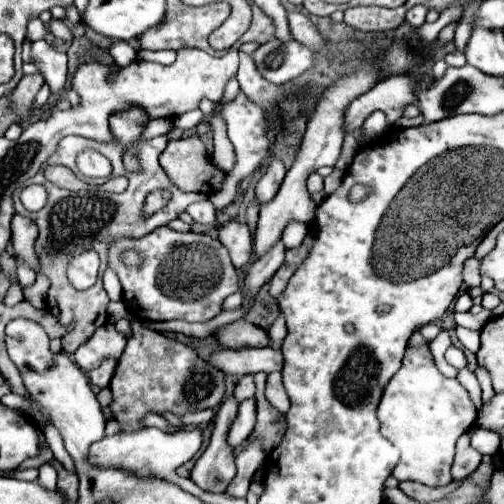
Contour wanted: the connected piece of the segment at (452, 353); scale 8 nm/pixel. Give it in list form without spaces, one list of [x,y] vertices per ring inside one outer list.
[[[450,346],[450,348],[446,350],[446,362],[452,364],[456,370],[466,368],[466,356],[462,354],[462,350],[458,350],[458,348],[454,348],[454,346]]]

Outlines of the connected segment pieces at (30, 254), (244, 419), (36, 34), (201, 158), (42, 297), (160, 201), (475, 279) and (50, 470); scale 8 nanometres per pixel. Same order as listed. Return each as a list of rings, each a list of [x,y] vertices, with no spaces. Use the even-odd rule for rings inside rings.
[[[14,214],[12,218],[12,246],[18,256],[24,258],[24,262],[38,270],[36,254],[34,254],[34,242],[38,236],[38,228],[30,218],[24,218],[20,214]]]
[[[254,398],[242,400],[240,408],[238,408],[238,416],[228,432],[228,444],[232,448],[242,444],[254,430],[254,424],[256,424],[256,400]]]
[[[40,18],[30,20],[30,24],[28,24],[28,38],[30,38],[32,42],[34,42],[34,40],[44,40],[46,34],[48,34],[48,30],[46,30],[46,26],[40,22]]]
[[[198,136],[170,140],[160,154],[160,166],[182,192],[212,196],[226,178],[226,174],[208,160],[208,150]]]
[[[36,276],[36,282],[24,288],[24,296],[34,308],[42,310],[46,304],[46,290],[48,290],[48,280],[44,276]]]
[[[156,190],[156,192],[148,194],[148,198],[144,202],[144,208],[142,208],[142,218],[148,218],[154,212],[158,212],[160,208],[164,208],[168,200],[170,200],[170,192],[168,190]]]
[[[470,258],[464,264],[464,282],[472,288],[472,286],[480,286],[480,260],[478,258]]]
[[[42,464],[40,466],[40,476],[38,476],[38,484],[44,484],[46,490],[54,490],[57,484],[57,471],[50,464]]]

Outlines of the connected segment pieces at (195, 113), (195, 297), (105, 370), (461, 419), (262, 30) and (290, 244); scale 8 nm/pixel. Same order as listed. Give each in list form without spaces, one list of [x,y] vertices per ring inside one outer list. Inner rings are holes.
[[[190,110],[190,112],[184,112],[182,116],[176,116],[176,118],[172,120],[172,126],[174,126],[176,130],[190,130],[190,128],[198,126],[202,118],[204,118],[204,114],[202,114],[200,110]]]
[[[160,226],[148,236],[140,239],[121,238],[112,244],[108,254],[108,266],[116,270],[122,288],[124,288],[124,304],[130,308],[138,320],[188,320],[188,322],[208,322],[214,316],[222,312],[222,302],[226,296],[238,292],[238,274],[236,268],[230,262],[228,250],[220,244],[220,240],[208,236],[208,234],[196,234],[196,232],[176,232],[168,226]],[[126,250],[136,250],[142,258],[138,266],[126,266],[120,258]]]
[[[104,360],[100,368],[96,368],[96,370],[92,370],[92,372],[88,374],[88,378],[90,378],[90,382],[92,382],[94,386],[106,388],[106,386],[110,384],[110,380],[112,380],[114,368],[116,368],[116,362],[114,362],[114,360]]]
[[[428,346],[406,350],[402,368],[390,378],[390,384],[386,384],[376,414],[378,414],[382,436],[400,448],[400,460],[392,472],[400,482],[416,480],[416,482],[422,482],[428,486],[444,486],[452,480],[450,466],[452,466],[452,458],[454,458],[454,444],[476,422],[476,410],[474,410],[464,386],[458,380],[450,380],[440,374],[440,370],[436,368],[436,364],[432,360]]]
[[[252,4],[252,12],[254,12],[252,24],[244,32],[244,36],[240,38],[240,44],[244,44],[244,42],[264,44],[264,42],[268,42],[274,36],[274,24],[272,24],[272,20],[258,6],[254,6],[254,4]]]
[[[292,222],[286,226],[286,230],[282,232],[282,242],[287,249],[292,249],[300,246],[304,236],[308,232],[308,226],[306,224],[300,224],[300,222]]]

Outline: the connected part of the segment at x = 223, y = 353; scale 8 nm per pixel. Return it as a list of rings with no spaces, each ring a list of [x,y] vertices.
[[[242,348],[242,350],[218,350],[212,352],[206,362],[224,374],[244,376],[256,372],[278,372],[282,368],[282,352],[272,348]]]

